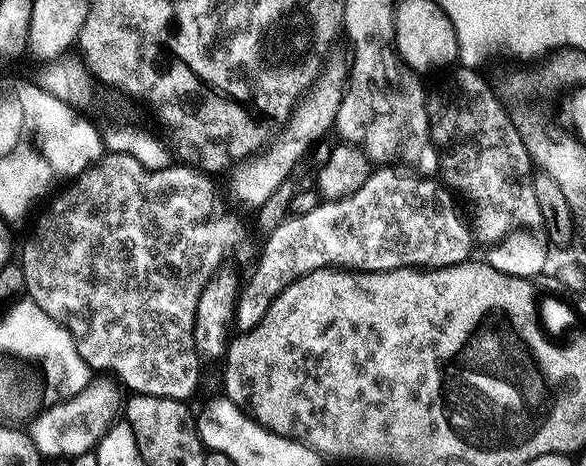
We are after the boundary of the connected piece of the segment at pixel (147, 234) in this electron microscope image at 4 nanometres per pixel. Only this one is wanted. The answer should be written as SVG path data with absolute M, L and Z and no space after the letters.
M106 152L100 160L72 178L62 188L66 189L57 198L54 196L48 202L50 205L38 215L19 258L25 293L69 330L77 344L77 354L86 366L97 363L97 357L93 357L97 341L83 341L91 333L87 331L87 283L91 289L89 305L91 293L99 297L99 283L111 289L131 285L127 281L131 281L133 275L133 255L141 255L141 251L155 241L157 229L153 217L161 217L161 209L214 205L219 193L213 181L210 174L184 163L173 163L168 169L148 170L131 155Z

